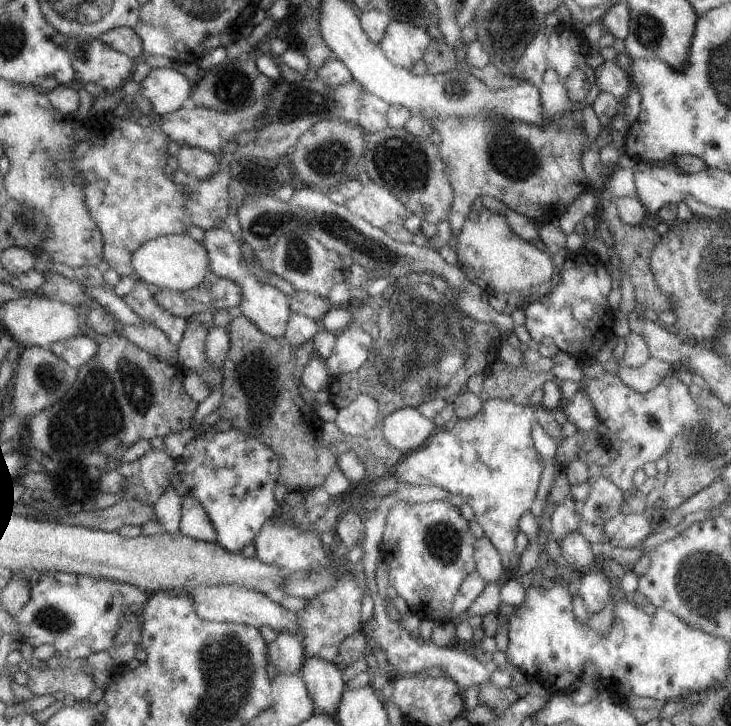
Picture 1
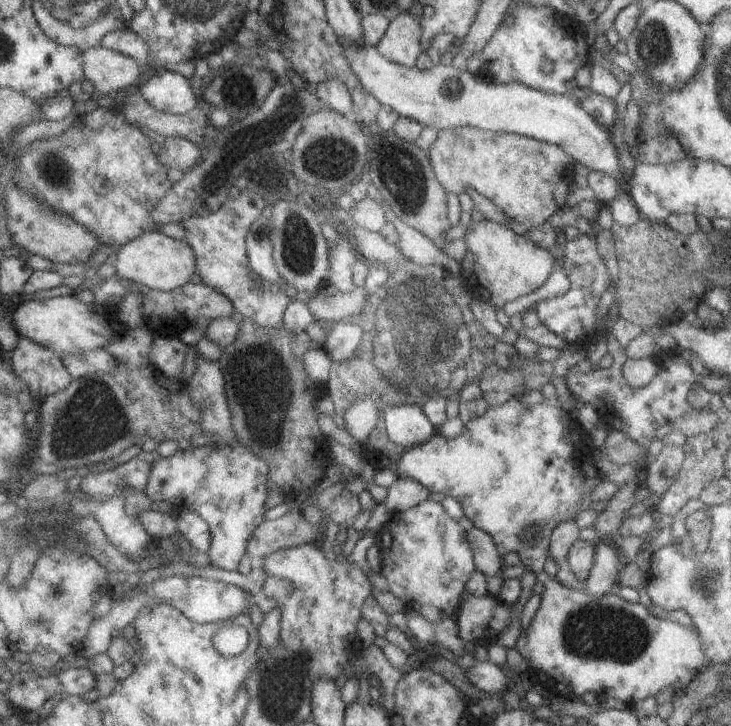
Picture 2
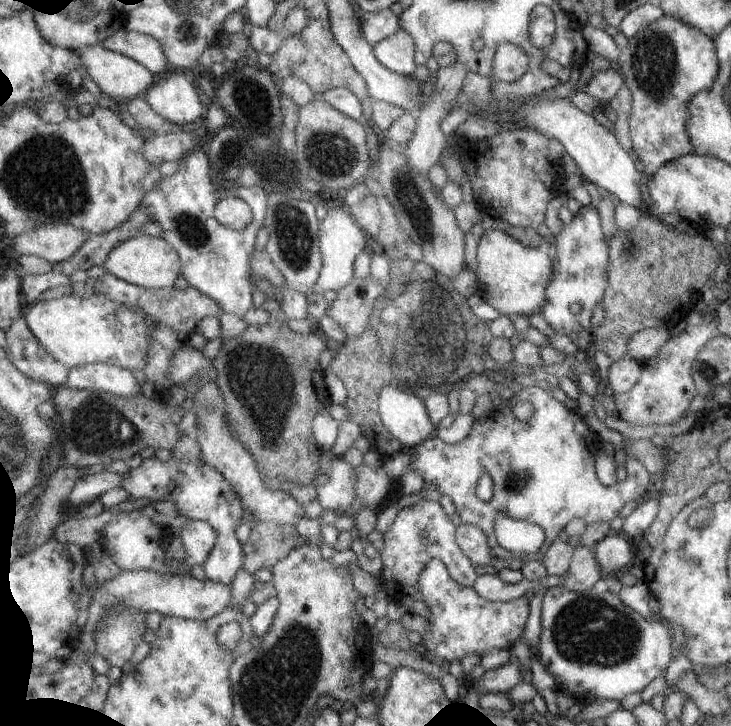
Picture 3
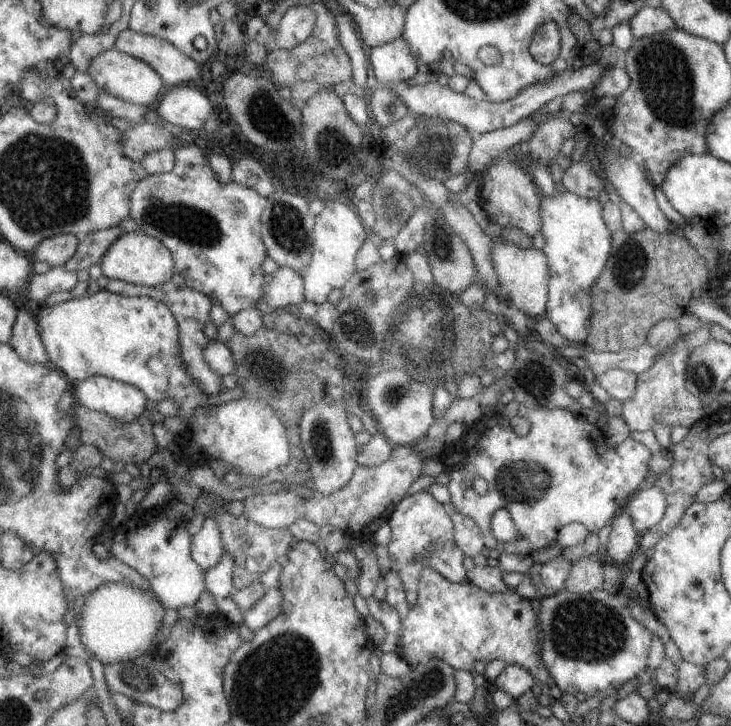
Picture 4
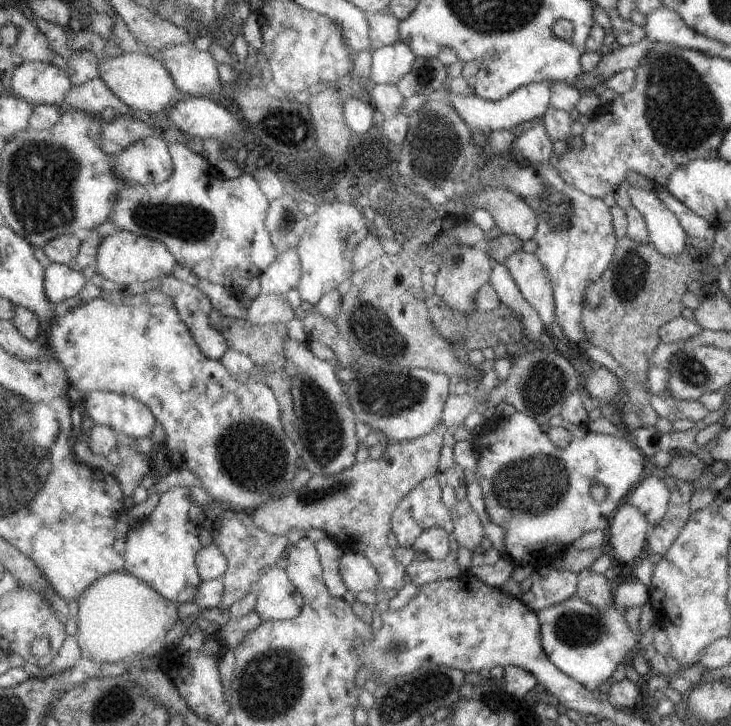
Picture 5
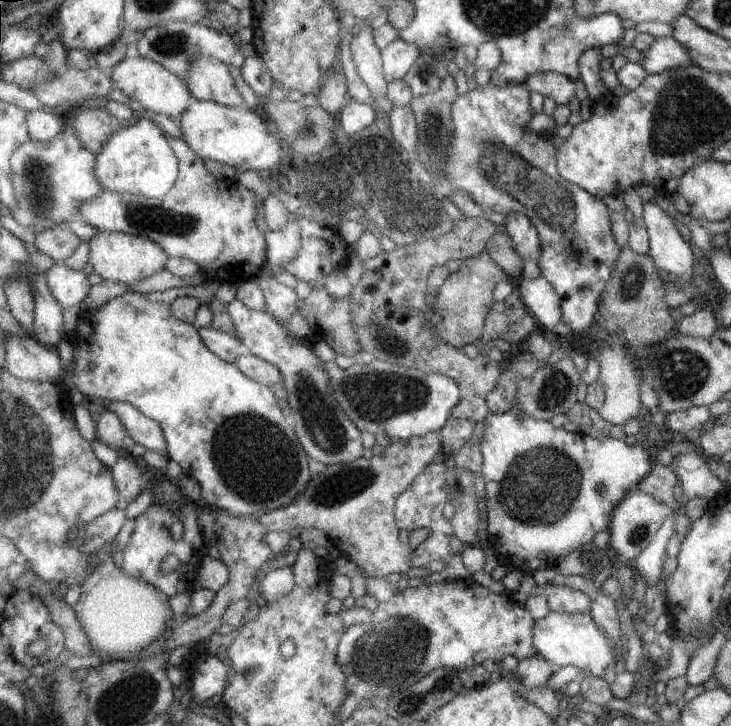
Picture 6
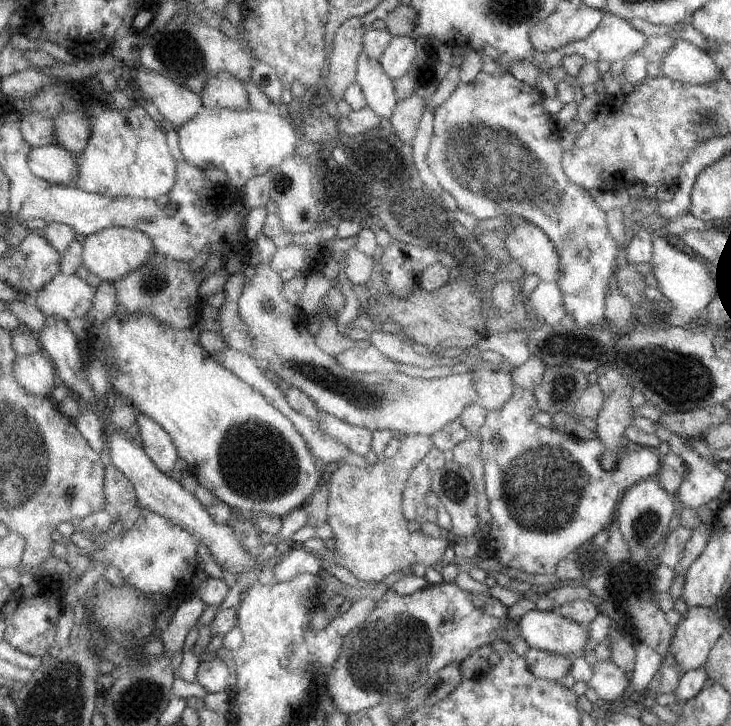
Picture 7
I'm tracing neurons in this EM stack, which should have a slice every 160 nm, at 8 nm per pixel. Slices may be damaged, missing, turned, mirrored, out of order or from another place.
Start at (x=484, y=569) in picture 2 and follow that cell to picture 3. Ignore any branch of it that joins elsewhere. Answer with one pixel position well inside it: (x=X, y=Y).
(x=473, y=540)

